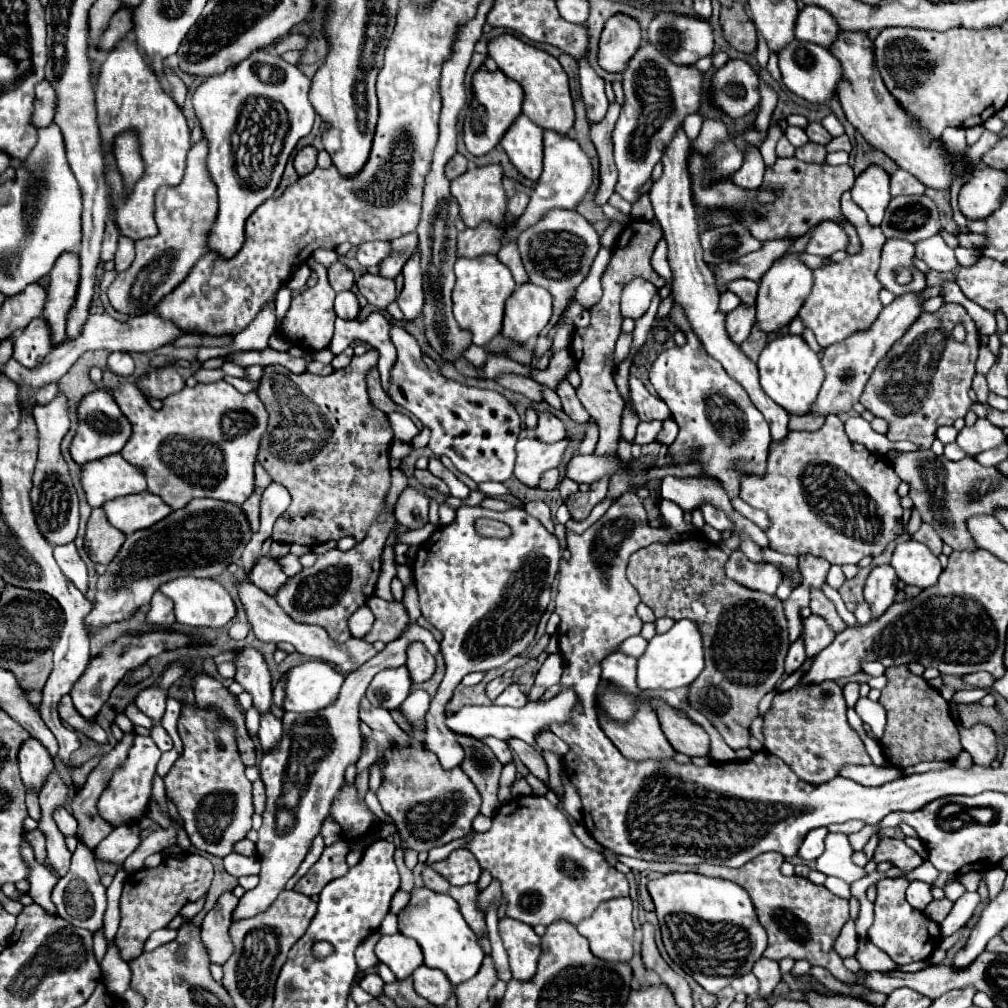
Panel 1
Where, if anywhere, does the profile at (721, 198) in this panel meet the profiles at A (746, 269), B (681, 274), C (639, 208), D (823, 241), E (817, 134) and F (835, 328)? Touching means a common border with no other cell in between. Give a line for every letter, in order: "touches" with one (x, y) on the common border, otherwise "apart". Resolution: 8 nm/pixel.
A: touches (779, 238)
B: touches (691, 188)
C: apart
D: touches (842, 226)
E: apart
F: touches (851, 223)

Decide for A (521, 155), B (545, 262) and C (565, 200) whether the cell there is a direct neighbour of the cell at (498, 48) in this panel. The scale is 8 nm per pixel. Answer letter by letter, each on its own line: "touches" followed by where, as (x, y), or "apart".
A: touches (532, 121)
B: apart
C: touches (557, 132)

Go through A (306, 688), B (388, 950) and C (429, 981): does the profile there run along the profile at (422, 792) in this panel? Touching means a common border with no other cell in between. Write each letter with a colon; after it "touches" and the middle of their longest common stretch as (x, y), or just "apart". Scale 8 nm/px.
A: apart
B: apart
C: apart

